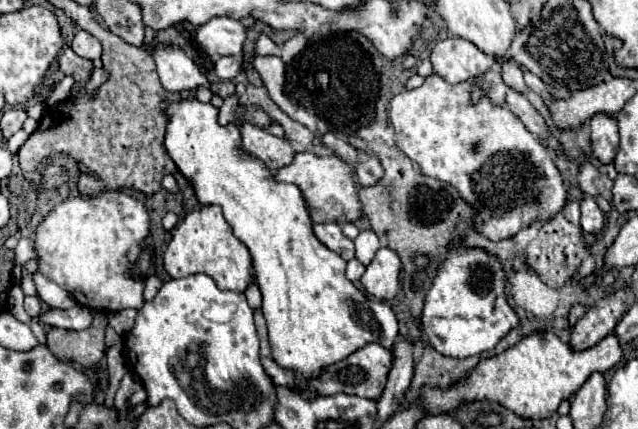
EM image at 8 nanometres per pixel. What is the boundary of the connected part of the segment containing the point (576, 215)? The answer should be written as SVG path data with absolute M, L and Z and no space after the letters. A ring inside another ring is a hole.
M569 201L563 209L563 215L567 221L571 221L573 225L579 225L579 219L581 219L581 213L579 213L579 203L577 201Z

